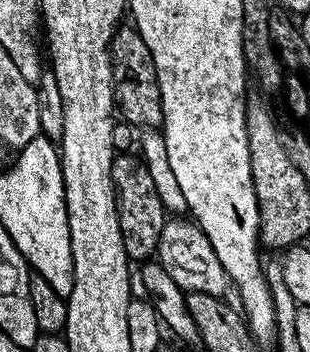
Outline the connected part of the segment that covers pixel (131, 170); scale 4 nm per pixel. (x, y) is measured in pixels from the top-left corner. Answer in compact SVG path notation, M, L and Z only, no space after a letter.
M118 152L112 164L112 184L116 212L120 220L120 236L124 240L124 252L131 263L141 264L155 257L158 241L162 235L162 226L168 221L168 213L162 207L160 187L152 184L152 175L148 172L143 159L133 158L130 152Z

